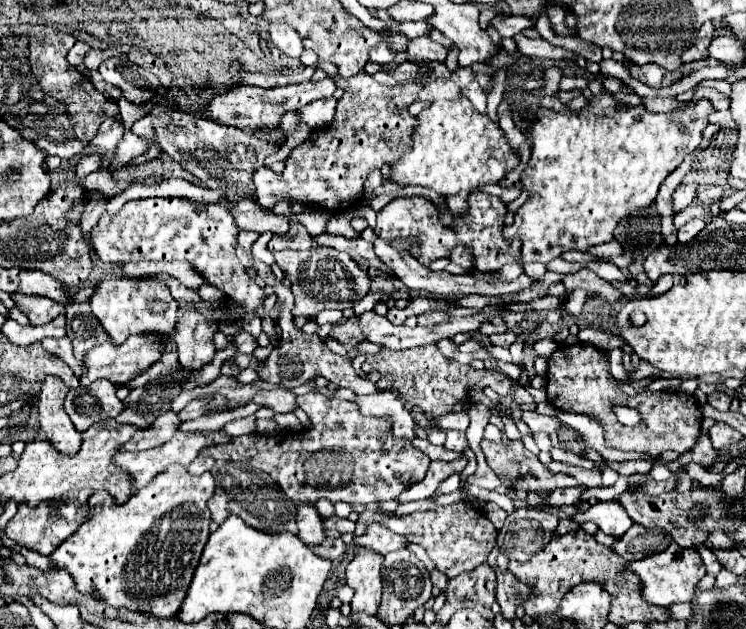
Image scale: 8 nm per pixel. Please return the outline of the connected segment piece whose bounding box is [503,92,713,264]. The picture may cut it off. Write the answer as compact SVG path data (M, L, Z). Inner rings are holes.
M607 92L591 96L591 106L581 112L537 112L529 126L533 144L531 160L521 176L527 200L515 212L513 224L503 228L503 236L523 242L523 262L541 264L551 262L567 250L587 252L591 246L611 242L621 220L649 208L655 202L661 182L699 146L711 110L713 106L707 100L699 100L693 108L679 108L669 114L649 114L643 106L615 112L615 98Z

